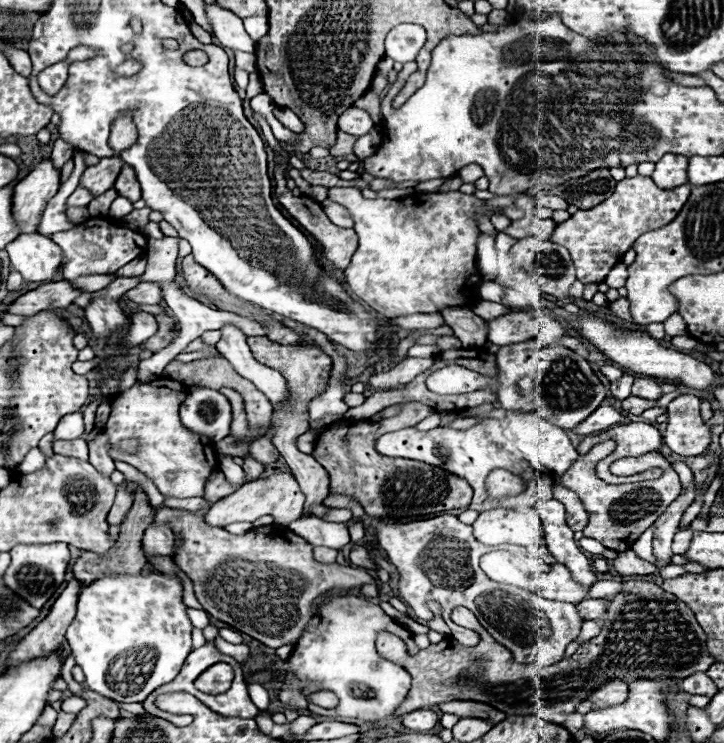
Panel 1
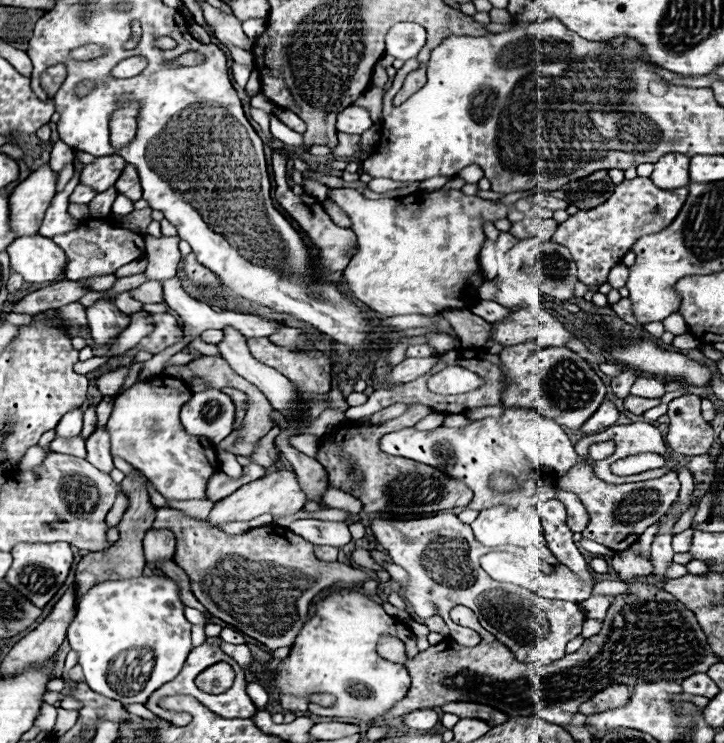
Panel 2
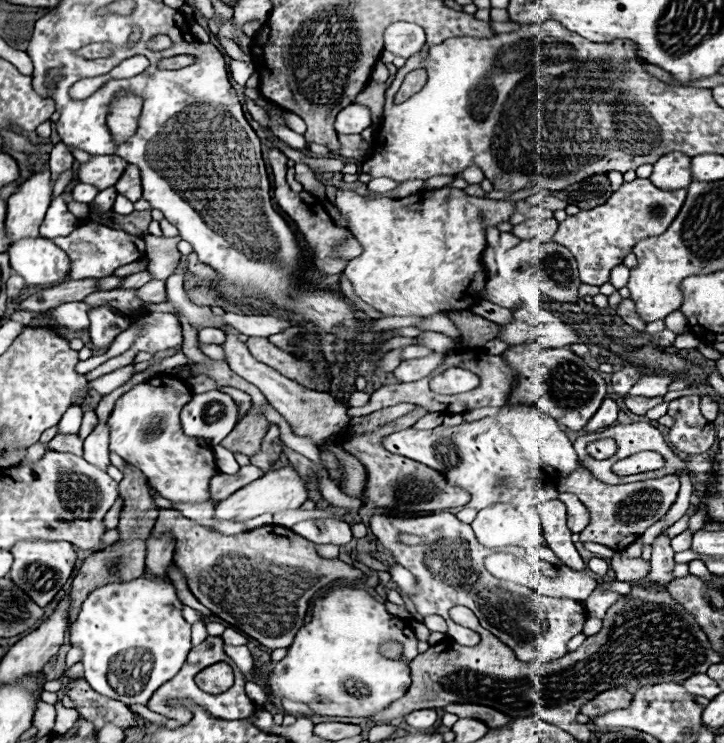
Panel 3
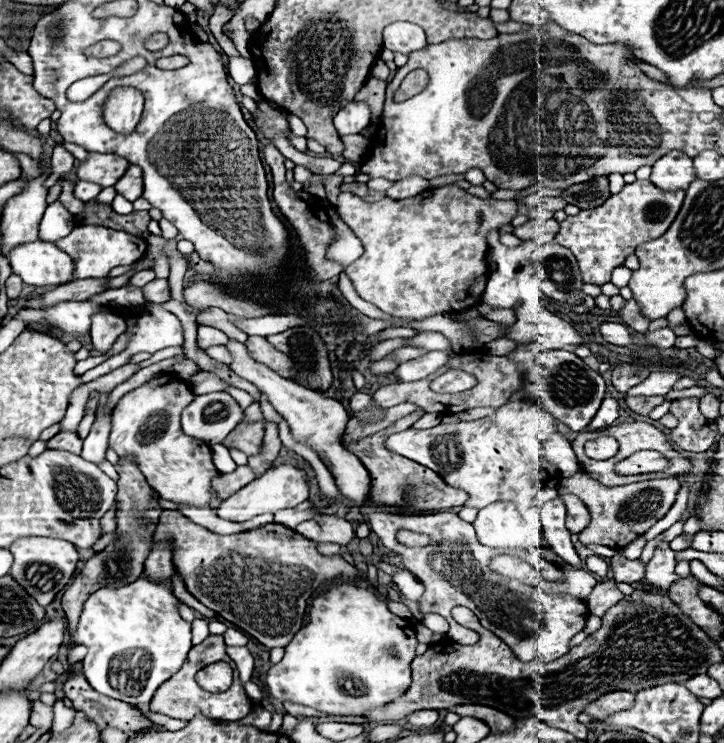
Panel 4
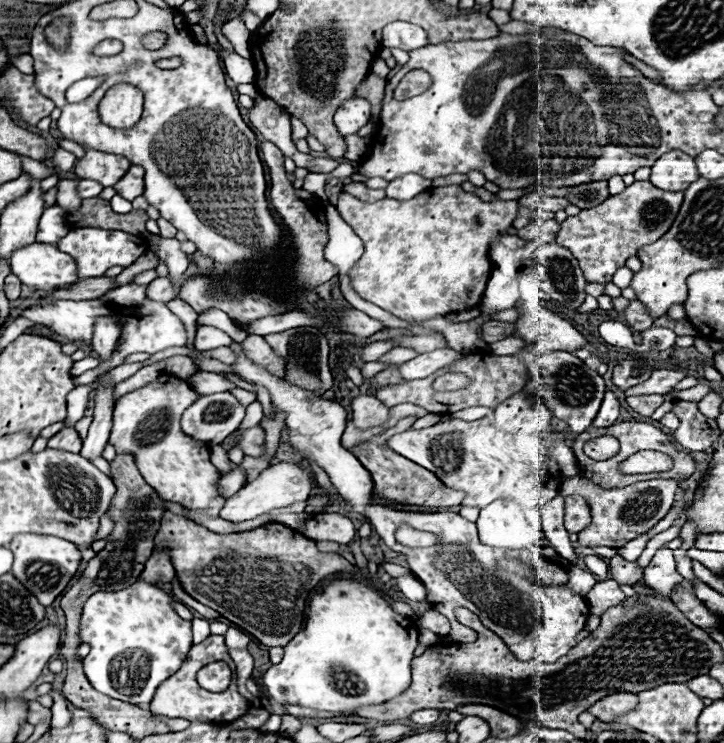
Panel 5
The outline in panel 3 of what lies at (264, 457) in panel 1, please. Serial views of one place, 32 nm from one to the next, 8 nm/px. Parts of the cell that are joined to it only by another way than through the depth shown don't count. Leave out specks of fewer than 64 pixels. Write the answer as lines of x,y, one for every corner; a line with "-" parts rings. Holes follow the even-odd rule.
270,426
268,434
262,440
258,454
250,458
250,462
262,470
268,470
280,456
280,442
278,442
278,426

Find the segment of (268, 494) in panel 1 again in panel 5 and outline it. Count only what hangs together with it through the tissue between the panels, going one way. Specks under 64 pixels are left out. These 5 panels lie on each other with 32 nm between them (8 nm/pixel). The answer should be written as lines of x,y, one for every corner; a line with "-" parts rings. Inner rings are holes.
280,462
280,464
274,464
274,466
266,468
258,478
250,480
244,488
240,488
240,492
230,496
220,510
220,518
230,520
230,522
252,520
252,518
256,518
260,514
266,514
266,512
272,512
276,508
286,508
286,506
292,506
296,502
308,500
310,488
312,488
310,474
302,466

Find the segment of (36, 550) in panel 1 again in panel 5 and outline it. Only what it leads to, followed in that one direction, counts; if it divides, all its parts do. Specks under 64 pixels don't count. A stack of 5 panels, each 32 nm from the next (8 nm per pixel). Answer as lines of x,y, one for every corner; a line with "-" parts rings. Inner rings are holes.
26,534
26,536
16,536
16,540
12,540
12,544
10,544
10,550
14,552
14,564
12,564
10,572
16,576
16,580
20,584
26,586
26,590
30,594
34,594
38,598
38,602
42,606
50,606
56,600
56,596
64,592
68,582
78,572
80,552
68,540

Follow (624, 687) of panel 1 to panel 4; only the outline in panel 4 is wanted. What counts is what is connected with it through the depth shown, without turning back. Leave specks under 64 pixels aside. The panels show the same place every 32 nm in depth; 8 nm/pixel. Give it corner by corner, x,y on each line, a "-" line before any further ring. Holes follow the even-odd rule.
614,690
614,692
606,692
600,698
596,698
594,702
590,702
584,708
584,714
592,716
594,720
602,720
606,716
610,716
612,712
620,712
624,708
632,708
632,700
634,694
626,692
626,690

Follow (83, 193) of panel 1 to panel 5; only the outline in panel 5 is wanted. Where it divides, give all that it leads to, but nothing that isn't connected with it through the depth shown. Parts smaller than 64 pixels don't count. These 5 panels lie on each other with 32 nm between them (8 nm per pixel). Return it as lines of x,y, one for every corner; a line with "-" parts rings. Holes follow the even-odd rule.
80,180
80,182
78,182
78,194
80,194
80,198
82,198
82,200
96,198
102,190
104,190
104,186
96,184
94,180

